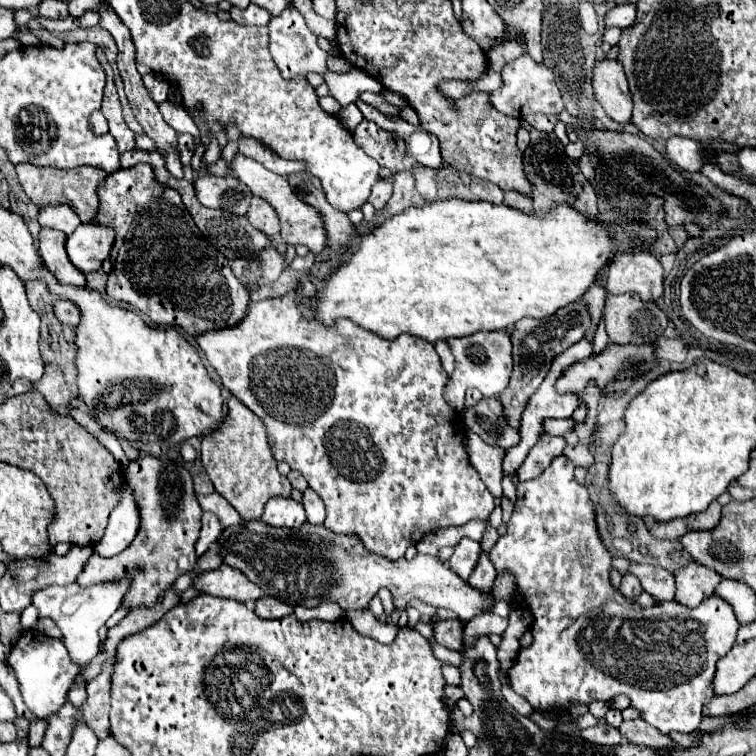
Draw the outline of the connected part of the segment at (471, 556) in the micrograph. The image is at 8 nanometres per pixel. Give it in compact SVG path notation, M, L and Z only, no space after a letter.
M467 537L461 539L461 541L457 543L451 559L449 559L449 567L451 567L463 581L467 581L469 575L471 575L471 571L475 569L475 563L477 563L477 559L479 559L479 551L481 551L481 547L479 547L477 541L471 541L471 539L467 539Z

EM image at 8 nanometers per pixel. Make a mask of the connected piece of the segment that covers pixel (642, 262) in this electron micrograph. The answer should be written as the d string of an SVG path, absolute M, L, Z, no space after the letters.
M645 251L619 253L607 269L605 289L613 295L637 293L643 301L657 301L663 295L663 267Z

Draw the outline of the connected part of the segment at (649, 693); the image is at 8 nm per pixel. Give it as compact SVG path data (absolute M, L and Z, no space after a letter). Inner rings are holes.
M559 455L537 479L519 483L517 503L507 523L507 533L499 537L497 545L489 551L497 571L507 569L515 575L523 601L533 613L533 643L519 651L517 661L509 671L509 683L503 683L501 693L521 715L531 715L533 709L569 709L569 703L607 703L623 693L631 699L633 707L643 711L643 719L661 733L693 733L699 729L703 705L713 695L715 663L727 655L735 643L739 629L735 613L731 611L731 605L717 595L709 595L693 609L677 601L639 609L633 601L625 599L617 591L621 573L611 567L613 557L603 545L597 529L595 505L589 499L587 489L575 481L573 471L575 465Z

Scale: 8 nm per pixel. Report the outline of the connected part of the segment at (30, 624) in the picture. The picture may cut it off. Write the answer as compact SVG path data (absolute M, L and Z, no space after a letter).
M29 605L29 607L23 609L23 613L21 613L21 625L25 629L35 629L37 619L39 619L39 615L37 615L37 609L33 605Z

